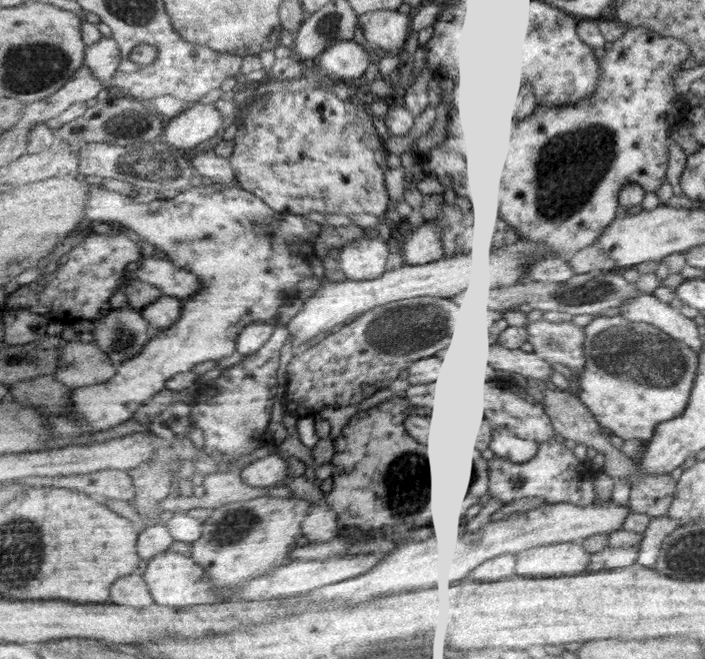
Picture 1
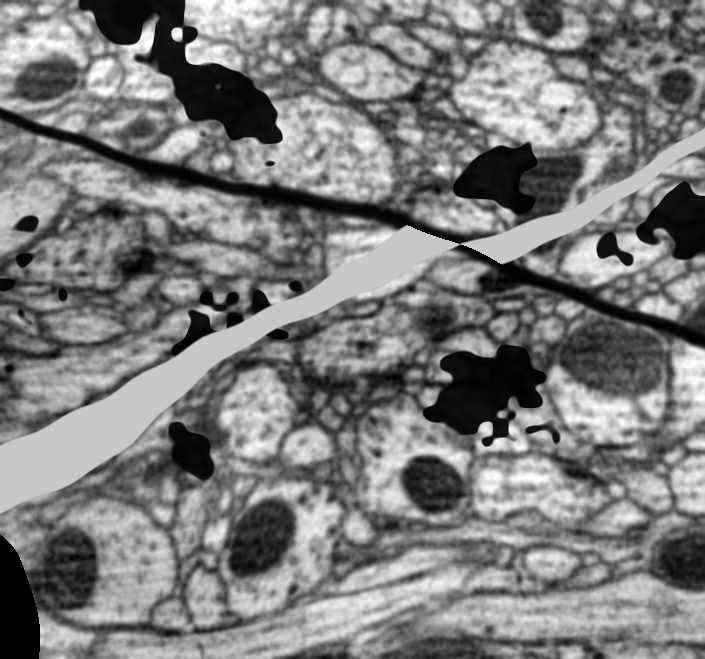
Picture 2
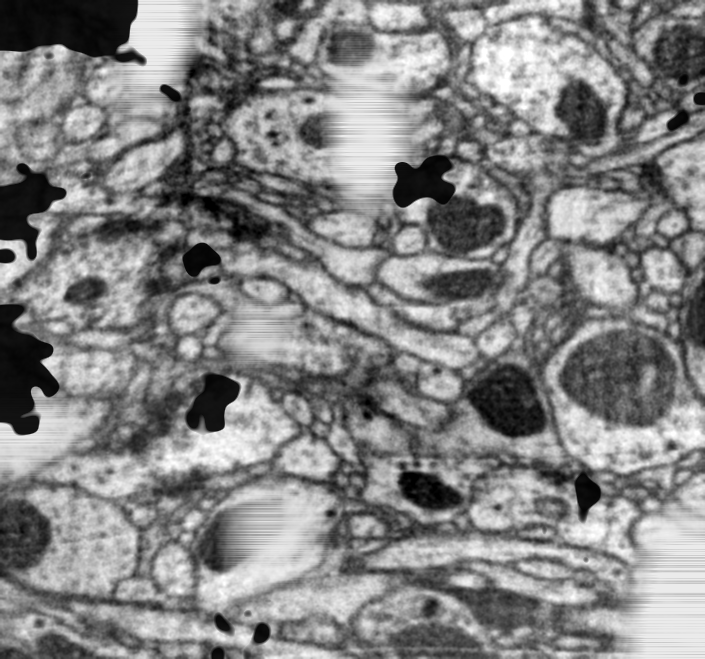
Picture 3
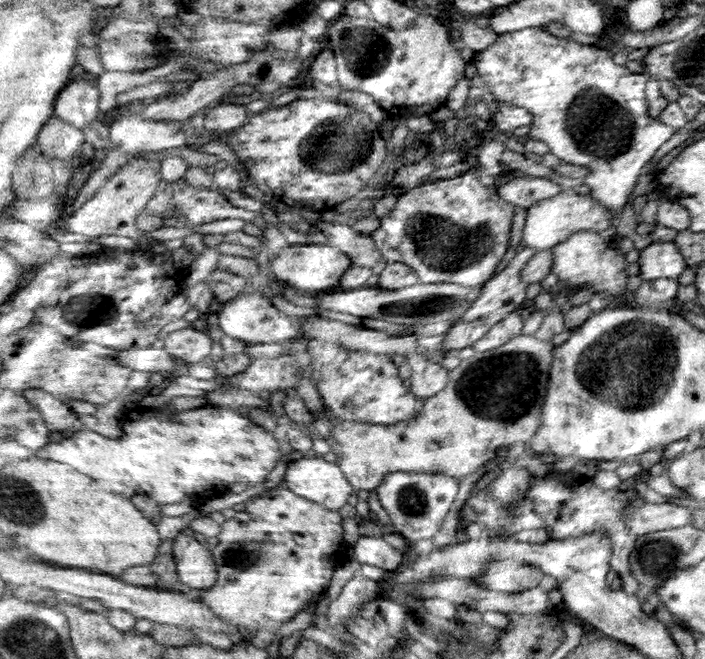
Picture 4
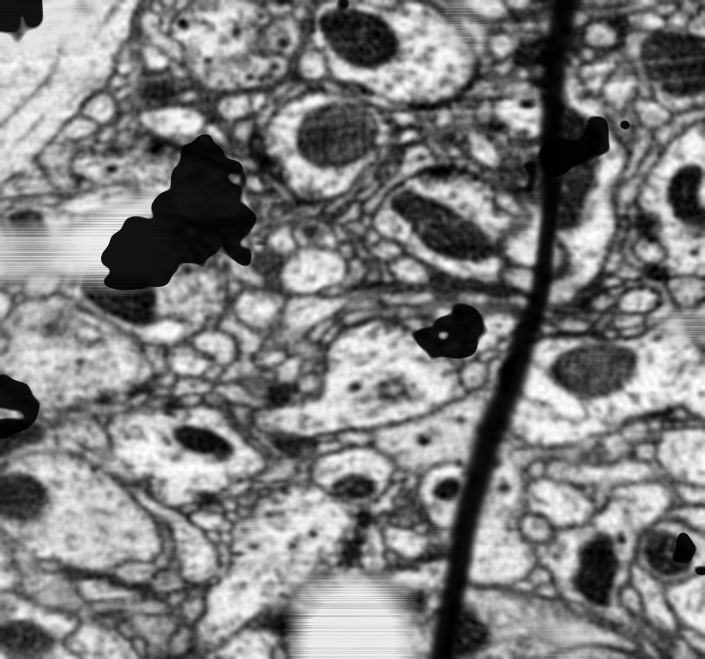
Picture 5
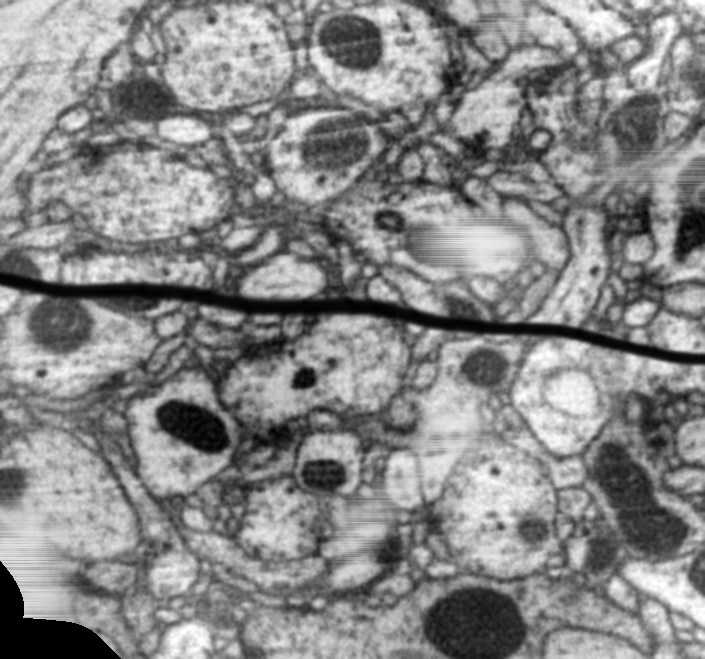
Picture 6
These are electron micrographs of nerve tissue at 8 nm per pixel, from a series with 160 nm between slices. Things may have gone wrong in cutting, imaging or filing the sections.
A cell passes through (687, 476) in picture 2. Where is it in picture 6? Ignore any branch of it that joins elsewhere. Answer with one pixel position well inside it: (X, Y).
(704, 441)

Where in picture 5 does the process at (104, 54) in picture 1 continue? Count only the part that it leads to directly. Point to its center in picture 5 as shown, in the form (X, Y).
(103, 108)

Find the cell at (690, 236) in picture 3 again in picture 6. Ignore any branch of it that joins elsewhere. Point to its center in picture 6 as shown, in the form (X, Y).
(692, 300)

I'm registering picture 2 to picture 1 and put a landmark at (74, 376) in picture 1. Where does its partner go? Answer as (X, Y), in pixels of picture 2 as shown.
(83, 334)

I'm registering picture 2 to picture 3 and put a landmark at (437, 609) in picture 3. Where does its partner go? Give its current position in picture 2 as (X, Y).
(438, 622)

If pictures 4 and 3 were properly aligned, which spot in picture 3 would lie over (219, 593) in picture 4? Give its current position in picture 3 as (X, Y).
(189, 598)

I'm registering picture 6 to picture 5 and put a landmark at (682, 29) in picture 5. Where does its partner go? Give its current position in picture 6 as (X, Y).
(695, 37)

